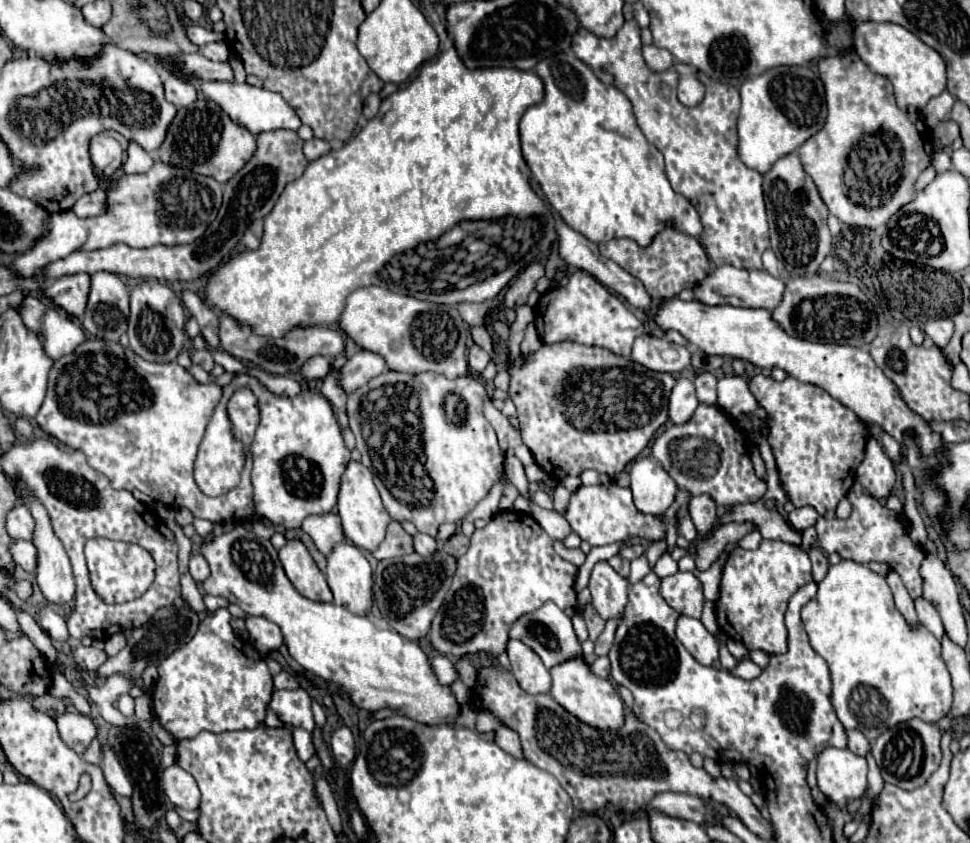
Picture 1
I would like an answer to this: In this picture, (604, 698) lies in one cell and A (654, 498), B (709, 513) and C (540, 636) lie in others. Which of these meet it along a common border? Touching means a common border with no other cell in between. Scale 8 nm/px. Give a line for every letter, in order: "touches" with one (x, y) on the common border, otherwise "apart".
A: apart
B: apart
C: touches (564, 660)

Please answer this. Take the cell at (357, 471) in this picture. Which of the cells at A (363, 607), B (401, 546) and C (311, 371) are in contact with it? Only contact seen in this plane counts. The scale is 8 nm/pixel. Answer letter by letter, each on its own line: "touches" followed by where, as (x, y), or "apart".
A: touches (355, 545)
B: touches (383, 539)
C: apart

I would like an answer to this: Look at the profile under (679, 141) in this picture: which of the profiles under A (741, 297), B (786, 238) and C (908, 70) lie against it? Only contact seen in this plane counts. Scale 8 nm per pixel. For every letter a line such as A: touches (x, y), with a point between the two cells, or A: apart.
A: touches (738, 266)
B: touches (766, 212)
C: apart

